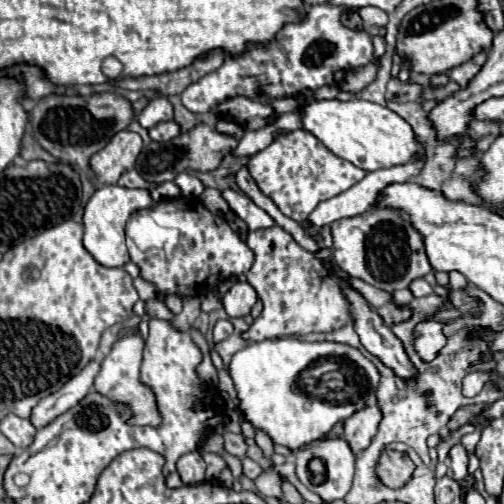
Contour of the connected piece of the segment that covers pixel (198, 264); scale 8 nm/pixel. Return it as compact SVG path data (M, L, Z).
M176 198L176 200L164 200L154 204L148 210L138 210L130 216L125 228L126 246L130 258L140 268L140 276L152 284L158 286L160 296L166 294L178 294L178 296L200 296L204 292L212 292L220 278L246 274L252 266L254 254L246 246L246 242L232 232L228 222L212 214L202 206L198 198Z

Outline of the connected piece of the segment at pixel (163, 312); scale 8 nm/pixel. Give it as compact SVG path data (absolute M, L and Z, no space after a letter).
M150 300L150 302L146 302L146 314L162 318L162 320L174 320L174 314L164 306L162 300Z

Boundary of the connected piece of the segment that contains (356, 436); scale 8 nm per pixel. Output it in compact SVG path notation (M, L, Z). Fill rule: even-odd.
M368 406L344 422L342 438L350 444L354 454L368 448L370 440L374 438L376 430L378 430L380 418L382 418L382 414L380 414L378 406Z

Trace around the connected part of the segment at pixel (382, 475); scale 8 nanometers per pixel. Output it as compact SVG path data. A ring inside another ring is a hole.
M386 450L380 456L380 466L376 468L376 474L382 484L386 484L390 488L402 488L404 484L408 484L408 480L412 480L414 468L416 466L408 458L408 454Z

